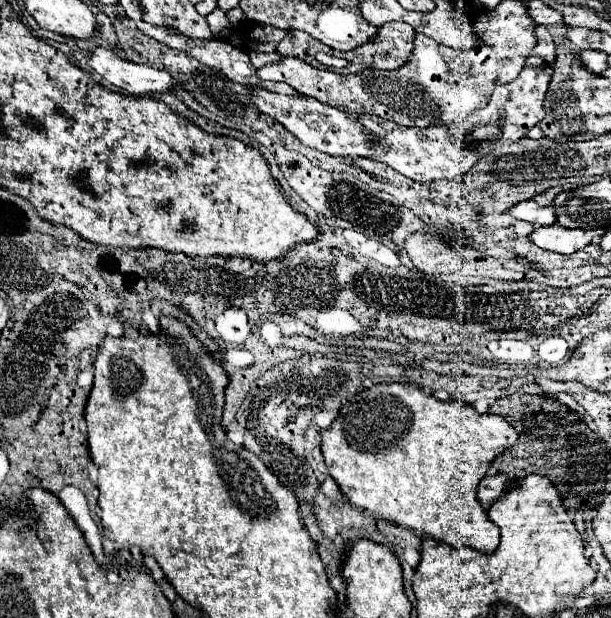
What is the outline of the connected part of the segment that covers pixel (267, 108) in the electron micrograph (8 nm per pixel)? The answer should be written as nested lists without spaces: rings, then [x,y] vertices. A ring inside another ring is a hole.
[[[549,64],[537,68],[523,68],[523,72],[509,84],[501,84],[493,90],[485,108],[475,112],[463,122],[451,122],[429,128],[405,128],[381,116],[351,114],[337,106],[323,104],[311,96],[283,96],[261,86],[247,86],[251,92],[251,104],[261,112],[283,124],[303,146],[315,148],[329,156],[363,156],[379,160],[399,174],[417,180],[451,180],[469,172],[483,156],[495,152],[501,146],[513,144],[527,134],[529,128],[543,120],[543,98],[549,88],[553,68]]]

